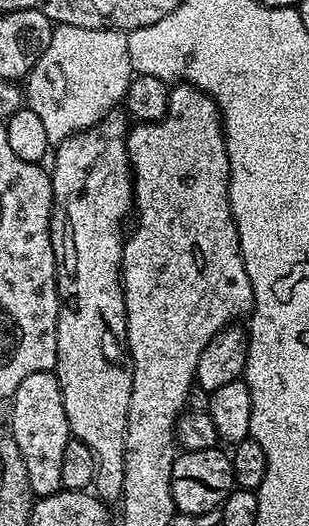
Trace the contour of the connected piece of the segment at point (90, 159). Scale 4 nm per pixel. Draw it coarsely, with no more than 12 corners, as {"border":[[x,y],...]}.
{"border":[[128,116],[57,144],[56,374],[71,436],[121,500],[133,370]]}

